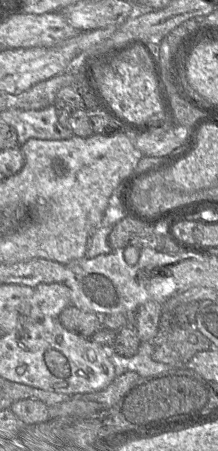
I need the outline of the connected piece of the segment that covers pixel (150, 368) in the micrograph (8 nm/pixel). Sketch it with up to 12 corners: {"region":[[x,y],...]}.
{"region":[[152,339],[131,357],[110,350],[116,374],[150,378],[174,366],[153,359]]}

